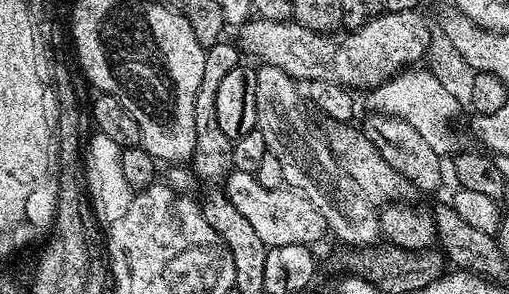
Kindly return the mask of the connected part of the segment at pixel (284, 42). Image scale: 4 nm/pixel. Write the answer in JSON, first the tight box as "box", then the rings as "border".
{"box":[238,17,334,79],"border":[[[264,17],[247,20],[239,26],[238,44],[245,54],[257,57],[257,62],[276,65],[297,79],[316,79],[321,76],[320,65],[331,66],[334,61],[334,45],[325,34],[291,21],[268,21]]]}

